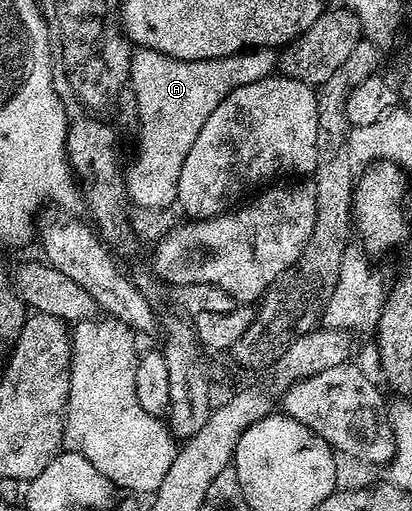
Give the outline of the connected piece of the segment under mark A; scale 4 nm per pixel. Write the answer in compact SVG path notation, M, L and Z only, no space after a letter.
M137 48L128 65L128 80L131 96L136 96L140 138L136 141L136 158L123 170L131 204L141 209L175 206L182 163L186 163L186 154L194 147L202 123L210 119L210 111L214 111L230 91L271 77L277 69L276 49L246 49L218 59L179 61L153 49Z

